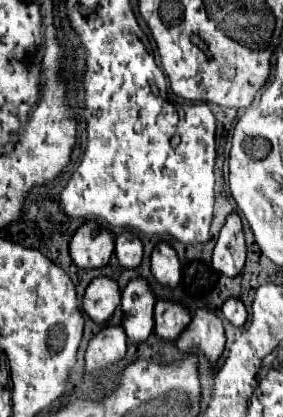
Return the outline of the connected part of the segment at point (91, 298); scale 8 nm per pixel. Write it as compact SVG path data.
M94 278L90 286L86 288L82 306L84 312L96 322L96 324L106 324L108 318L114 314L114 310L120 304L120 290L118 284L112 278Z

